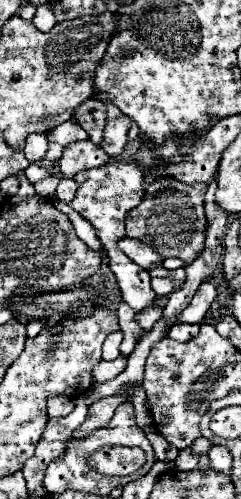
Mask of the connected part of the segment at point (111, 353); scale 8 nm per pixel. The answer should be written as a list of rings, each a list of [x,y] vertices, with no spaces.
[[[118,330],[118,332],[112,332],[106,340],[104,340],[104,346],[102,346],[102,358],[104,360],[114,360],[120,356],[120,342],[124,338],[124,332]]]

